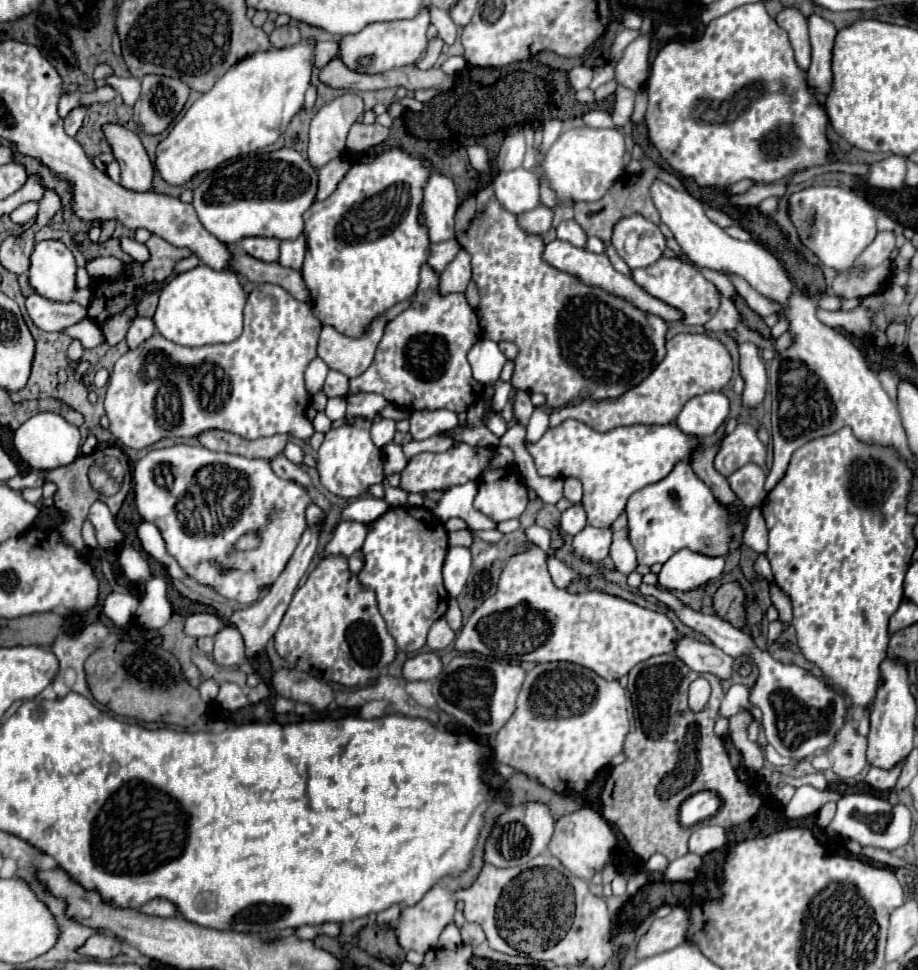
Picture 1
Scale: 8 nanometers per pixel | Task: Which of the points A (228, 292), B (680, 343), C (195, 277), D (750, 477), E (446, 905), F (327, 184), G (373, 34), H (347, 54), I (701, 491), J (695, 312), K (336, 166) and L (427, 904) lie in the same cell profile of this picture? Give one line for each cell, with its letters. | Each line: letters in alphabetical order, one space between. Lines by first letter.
A C
B
D
E L
F K
G H
I
J

